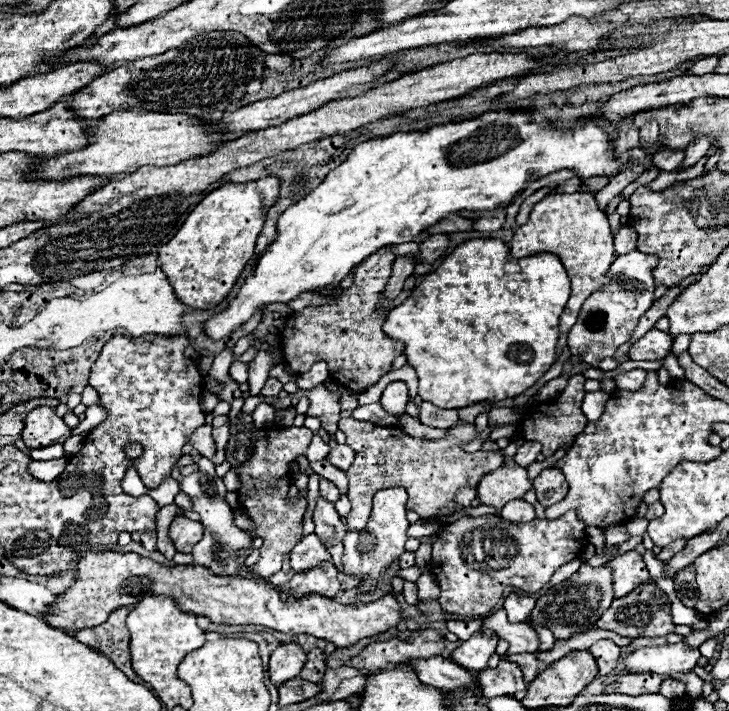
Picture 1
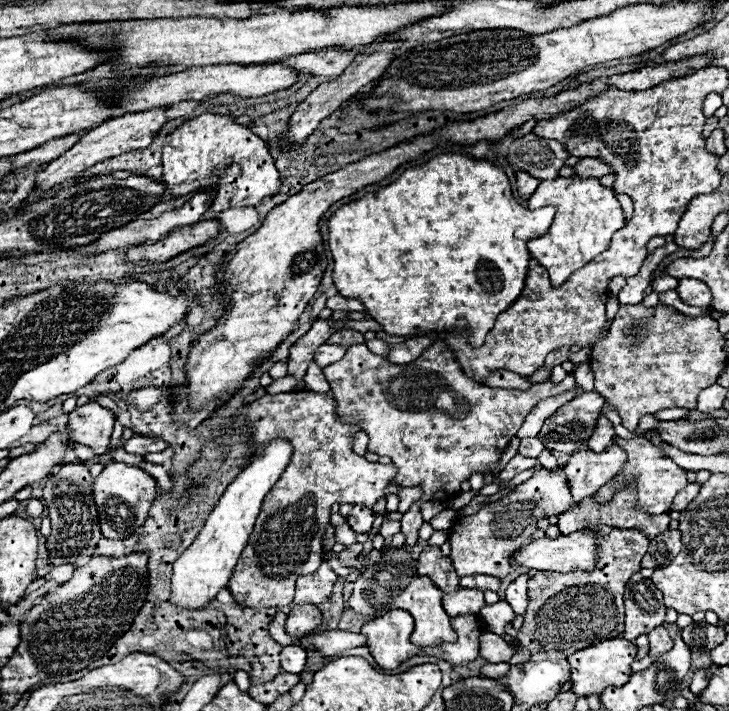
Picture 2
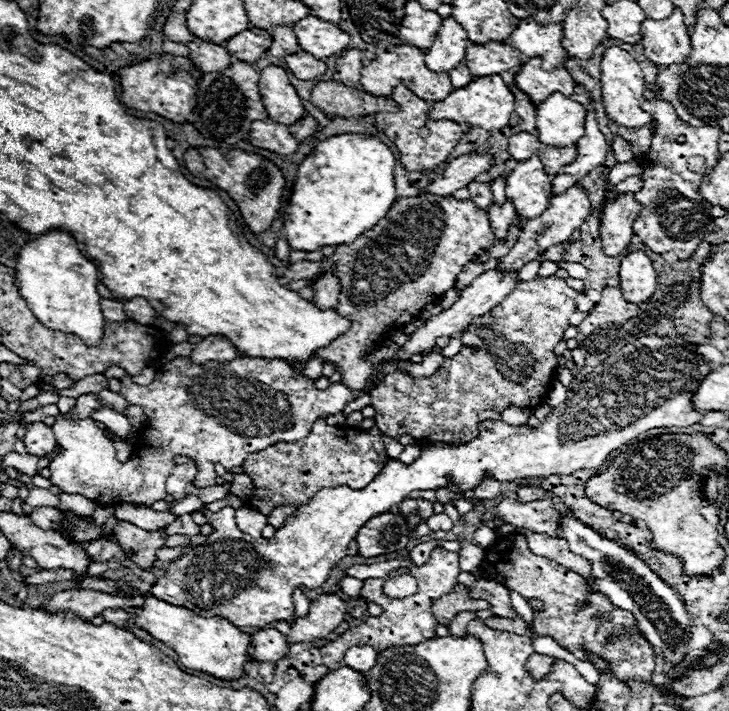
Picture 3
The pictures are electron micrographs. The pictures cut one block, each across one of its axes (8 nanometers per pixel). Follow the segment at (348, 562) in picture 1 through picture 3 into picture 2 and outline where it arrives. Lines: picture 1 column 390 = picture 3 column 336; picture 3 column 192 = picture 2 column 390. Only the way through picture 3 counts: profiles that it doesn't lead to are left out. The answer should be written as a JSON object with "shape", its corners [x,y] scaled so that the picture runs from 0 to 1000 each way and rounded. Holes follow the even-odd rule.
{"shape":[[[527,771],[529,779],[524,779],[524,785],[516,793],[508,793],[497,802],[494,813],[486,819],[486,833],[477,844],[480,855],[491,864],[499,866],[510,866],[519,869],[524,864],[529,864],[532,858],[557,858],[568,866],[571,883],[562,895],[565,906],[571,909],[601,909],[606,903],[623,903],[626,900],[626,889],[617,880],[617,866],[609,861],[606,852],[606,838],[609,833],[604,833],[587,813],[573,813],[571,807],[571,788],[565,785],[565,779],[532,779],[532,776],[543,776],[538,771]]]}

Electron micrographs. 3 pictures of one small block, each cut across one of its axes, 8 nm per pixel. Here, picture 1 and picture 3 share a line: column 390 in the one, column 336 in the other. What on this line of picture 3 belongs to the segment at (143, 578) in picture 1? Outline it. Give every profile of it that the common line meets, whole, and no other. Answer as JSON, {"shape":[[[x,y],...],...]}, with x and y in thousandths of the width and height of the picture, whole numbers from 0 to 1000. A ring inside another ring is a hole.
{"shape":[[[442,835],[428,850],[420,866],[401,875],[395,903],[431,903],[447,897],[458,883],[464,883],[475,869],[472,844],[461,835]]]}

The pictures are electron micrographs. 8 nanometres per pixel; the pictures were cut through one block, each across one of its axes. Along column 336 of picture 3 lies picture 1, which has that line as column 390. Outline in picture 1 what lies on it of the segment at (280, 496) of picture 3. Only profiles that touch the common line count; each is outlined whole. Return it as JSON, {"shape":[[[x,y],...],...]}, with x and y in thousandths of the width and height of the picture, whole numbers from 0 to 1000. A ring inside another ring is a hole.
{"shape":[[[466,588],[466,605],[475,610],[475,624],[488,636],[483,655],[477,658],[477,700],[483,717],[475,726],[480,745],[494,745],[505,734],[510,698],[521,686],[551,684],[560,689],[560,717],[573,720],[579,729],[590,729],[601,720],[631,717],[634,712],[623,706],[623,695],[631,686],[653,684],[658,672],[691,653],[689,636],[650,636],[642,639],[631,630],[636,622],[656,616],[650,596],[628,596],[617,602],[606,619],[565,616],[560,610],[546,610],[546,602],[521,602],[510,594],[491,594],[486,588]]]}

